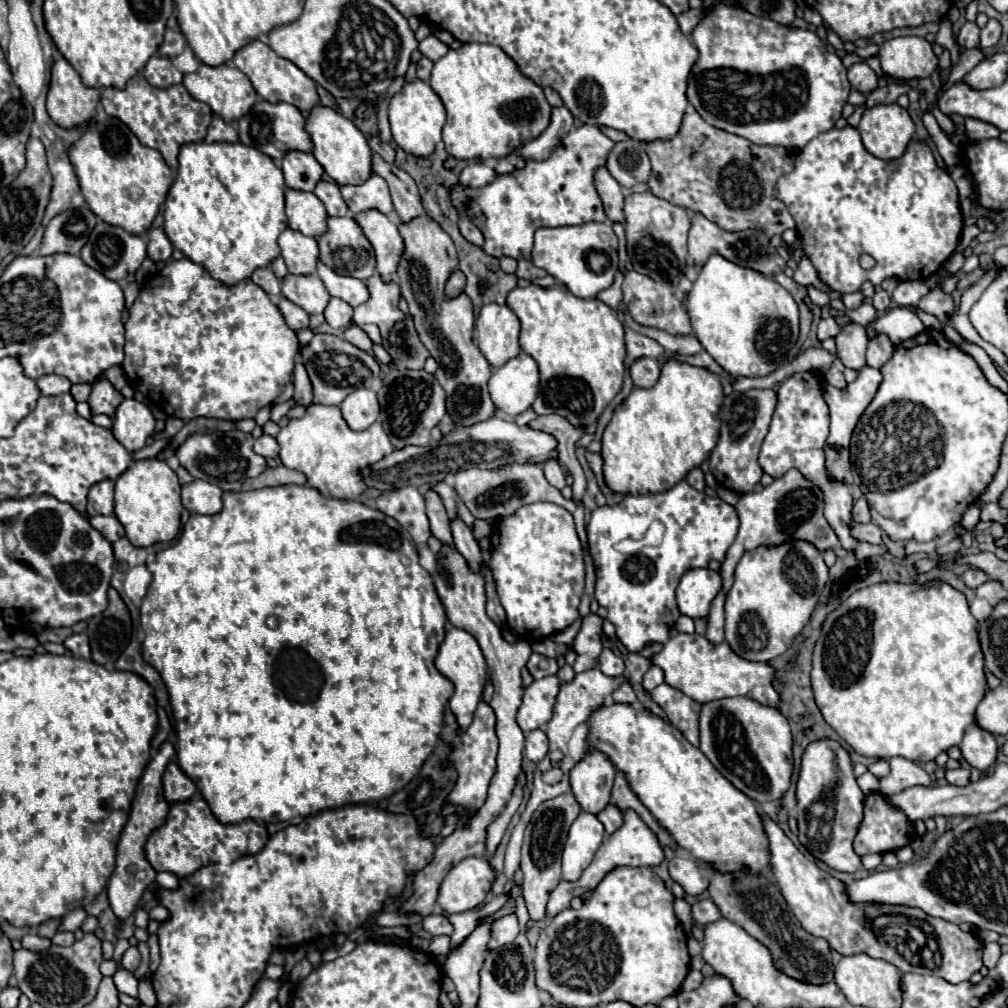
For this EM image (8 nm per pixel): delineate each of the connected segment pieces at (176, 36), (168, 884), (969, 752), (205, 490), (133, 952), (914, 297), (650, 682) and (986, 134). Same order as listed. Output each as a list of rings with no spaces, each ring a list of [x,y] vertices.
[[[167,29],[165,39],[163,39],[159,51],[161,51],[161,55],[173,59],[173,57],[177,57],[177,55],[181,55],[185,51],[185,45],[187,45],[187,41],[185,41],[185,35],[181,31]]]
[[[159,873],[155,883],[157,883],[161,889],[165,889],[165,891],[175,891],[175,889],[179,889],[179,877],[177,877],[177,875]]]
[[[973,723],[967,729],[959,749],[963,753],[963,759],[979,771],[987,771],[995,763],[995,757],[997,757],[995,737],[989,731],[981,729],[977,723]]]
[[[195,479],[181,490],[182,505],[191,513],[215,515],[223,509],[221,501],[223,491],[217,485],[205,483],[203,479]]]
[[[129,947],[129,949],[125,951],[123,959],[121,959],[121,965],[123,965],[127,971],[133,973],[133,971],[139,967],[139,963],[141,963],[141,953],[137,951],[137,947]]]
[[[901,281],[895,291],[891,293],[891,299],[901,307],[915,307],[919,299],[929,293],[931,289],[923,285],[923,281]]]
[[[651,665],[649,667],[649,671],[643,675],[643,687],[647,689],[647,691],[651,691],[651,689],[655,689],[663,679],[661,679],[661,669],[657,667],[657,665]]]
[[[971,117],[965,119],[965,131],[967,131],[969,141],[981,141],[981,139],[999,137],[999,133],[1001,133],[995,125],[979,121],[979,119],[971,119]]]

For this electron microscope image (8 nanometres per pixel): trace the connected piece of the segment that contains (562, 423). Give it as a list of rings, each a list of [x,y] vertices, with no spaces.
[[[539,415],[535,421],[529,423],[531,427],[541,427],[541,431],[549,431],[559,441],[561,451],[561,467],[569,469],[573,475],[573,501],[579,501],[587,491],[587,481],[583,469],[575,457],[575,443],[585,435],[585,427],[575,427],[565,417],[559,415]]]

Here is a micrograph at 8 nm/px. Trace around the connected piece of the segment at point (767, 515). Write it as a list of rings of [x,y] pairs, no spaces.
[[[787,471],[787,475],[783,475],[781,479],[775,479],[771,485],[763,487],[763,491],[749,493],[749,495],[741,497],[737,501],[735,509],[737,509],[737,515],[739,515],[739,533],[737,533],[737,539],[733,541],[733,545],[727,549],[725,559],[721,561],[719,575],[721,575],[723,585],[721,585],[717,597],[713,599],[709,615],[705,619],[705,625],[707,625],[705,637],[709,639],[711,645],[719,645],[719,643],[725,641],[725,637],[723,637],[723,627],[725,627],[723,603],[725,603],[727,591],[733,585],[735,565],[739,563],[743,553],[753,551],[761,545],[777,547],[777,545],[787,543],[787,541],[807,541],[807,543],[815,545],[819,551],[835,549],[837,543],[839,543],[835,531],[829,527],[829,523],[823,517],[821,489],[817,485],[809,483],[799,471]]]

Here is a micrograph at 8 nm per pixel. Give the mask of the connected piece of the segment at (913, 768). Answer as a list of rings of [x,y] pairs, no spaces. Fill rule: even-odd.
[[[893,757],[889,759],[891,773],[881,779],[881,793],[897,793],[913,785],[927,785],[927,773],[913,761],[903,759],[903,757]]]

